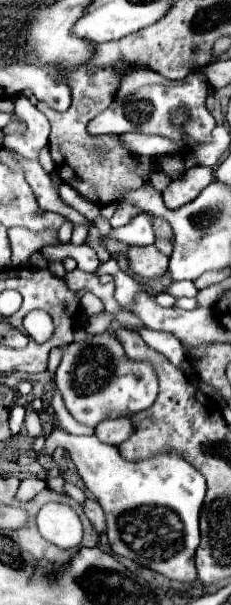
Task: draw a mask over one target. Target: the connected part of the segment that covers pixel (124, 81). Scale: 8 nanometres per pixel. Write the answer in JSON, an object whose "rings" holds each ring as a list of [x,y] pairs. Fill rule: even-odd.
{"rings":[[[131,66],[121,74],[119,90],[113,98],[113,104],[101,112],[95,120],[89,124],[89,134],[107,134],[107,132],[141,132],[141,134],[159,134],[167,136],[171,140],[181,140],[181,136],[187,132],[197,142],[209,142],[211,130],[215,128],[215,118],[205,108],[207,100],[207,78],[203,72],[193,72],[185,80],[167,80],[165,76],[153,72],[151,68],[143,66]],[[179,108],[185,108],[185,112],[193,118],[193,128],[175,128],[171,122],[171,114]]]}

